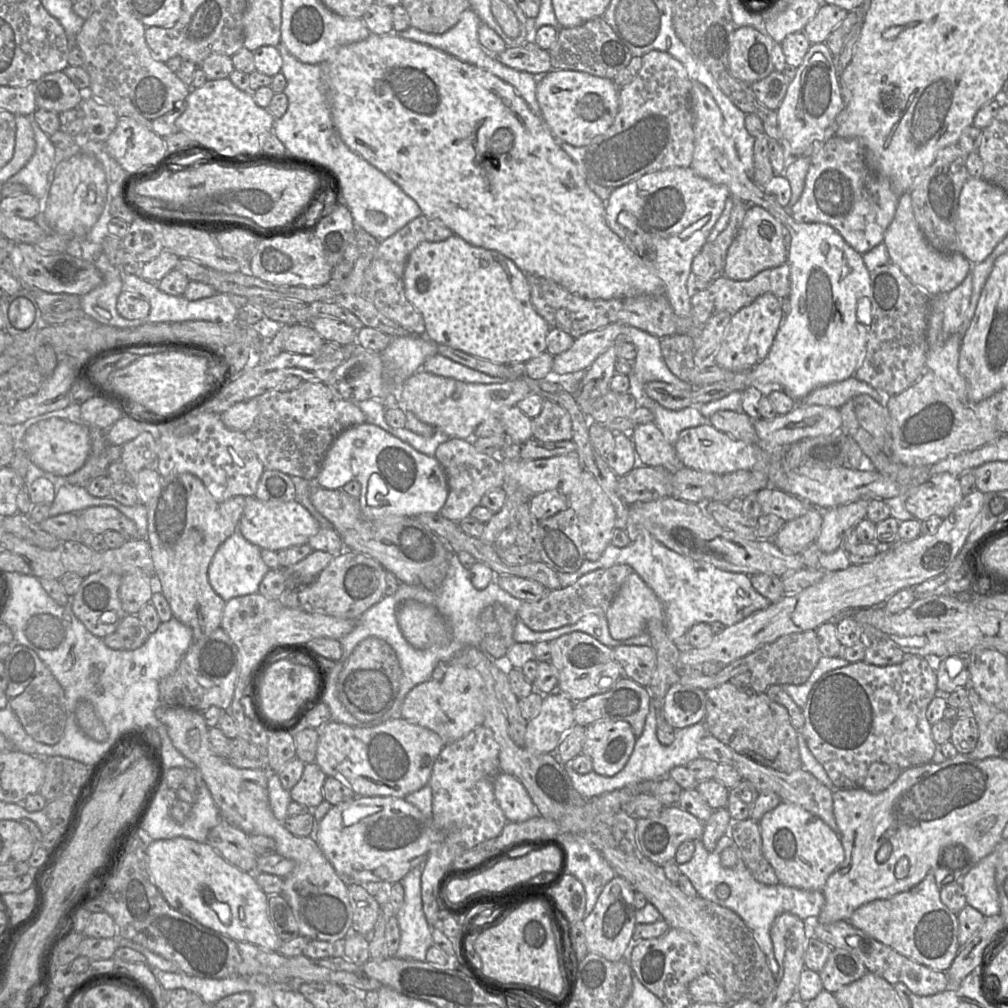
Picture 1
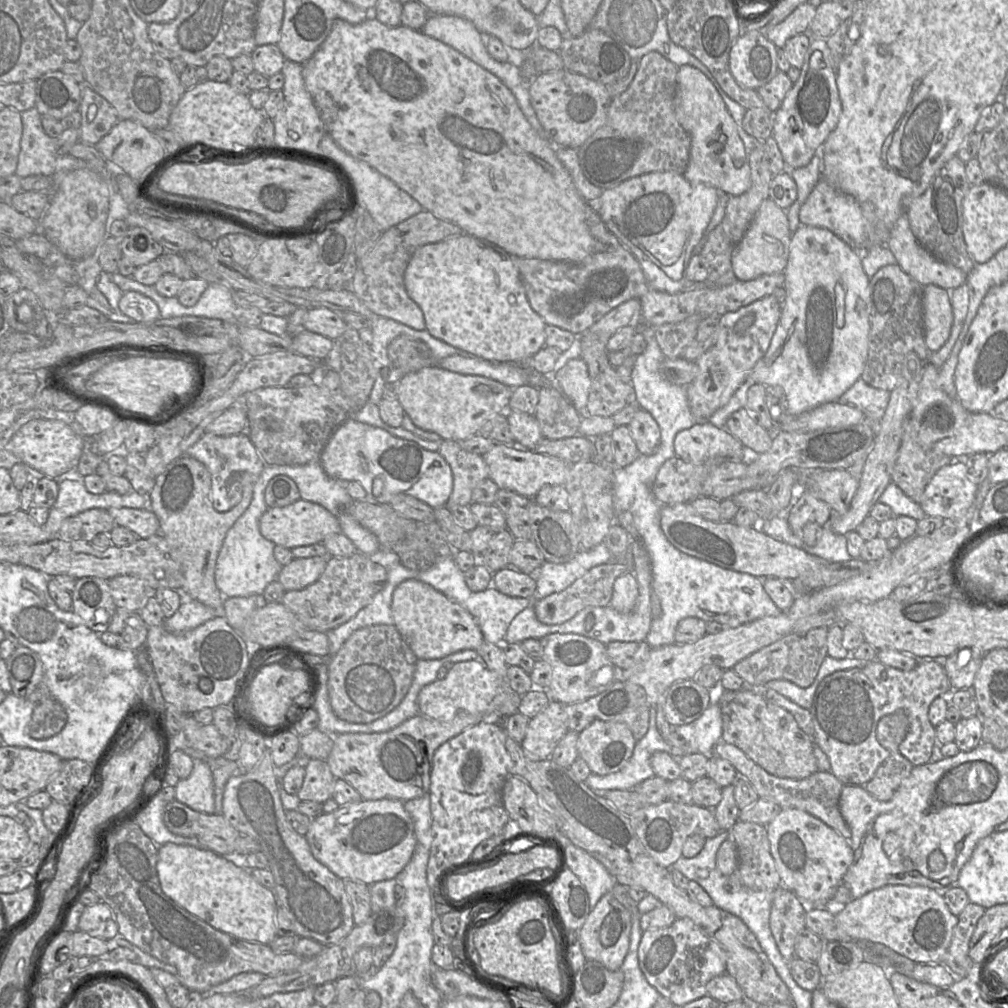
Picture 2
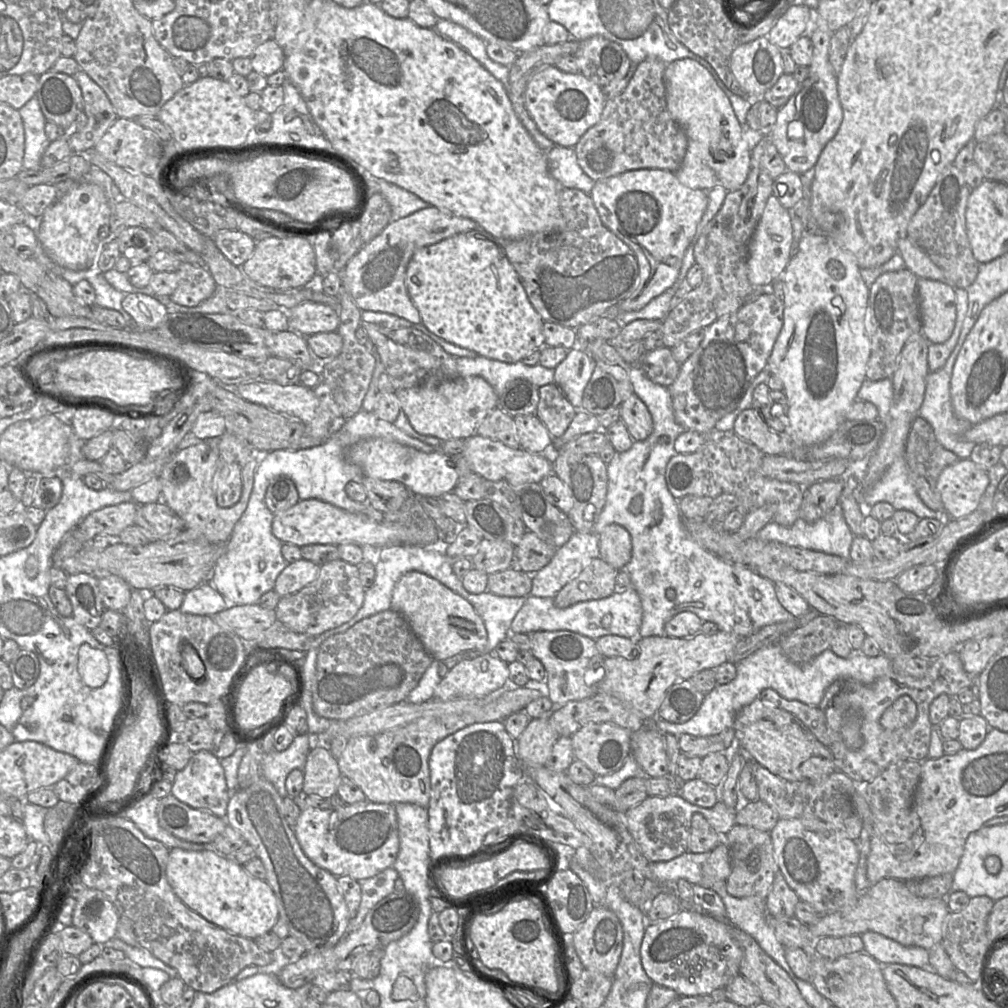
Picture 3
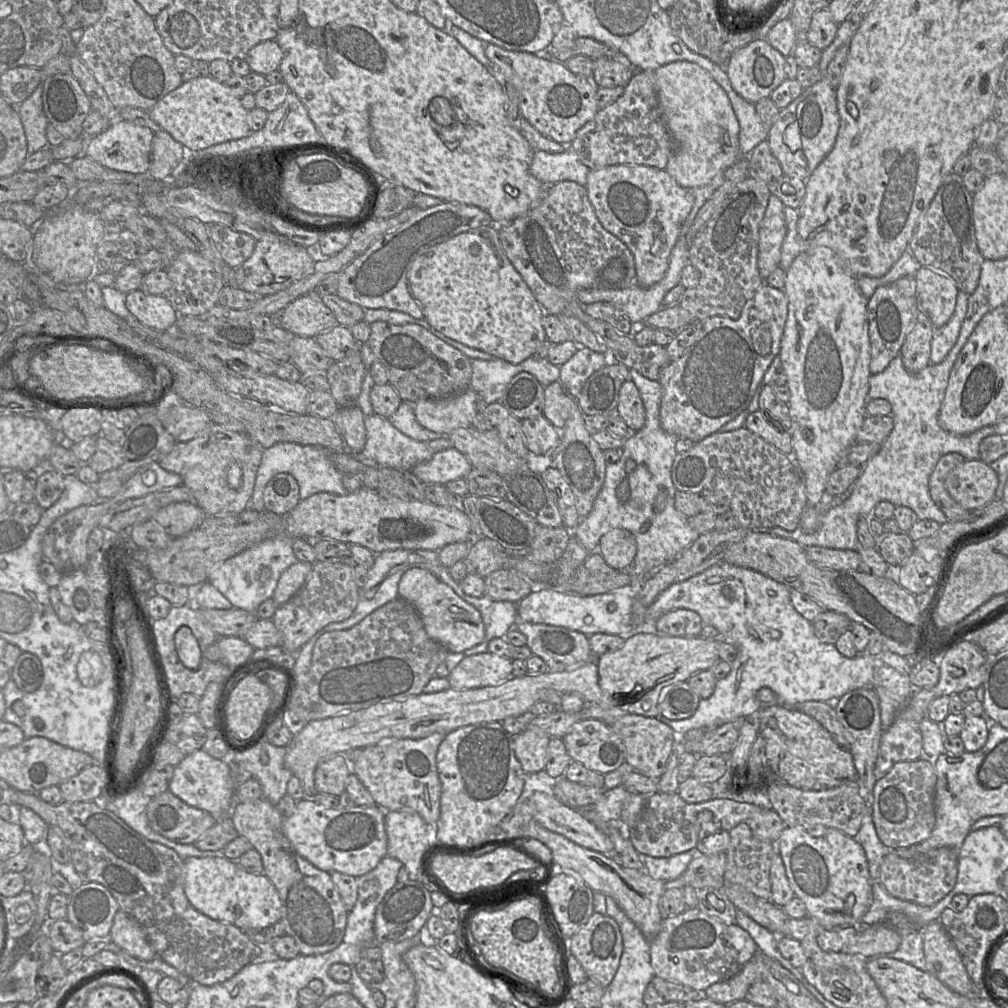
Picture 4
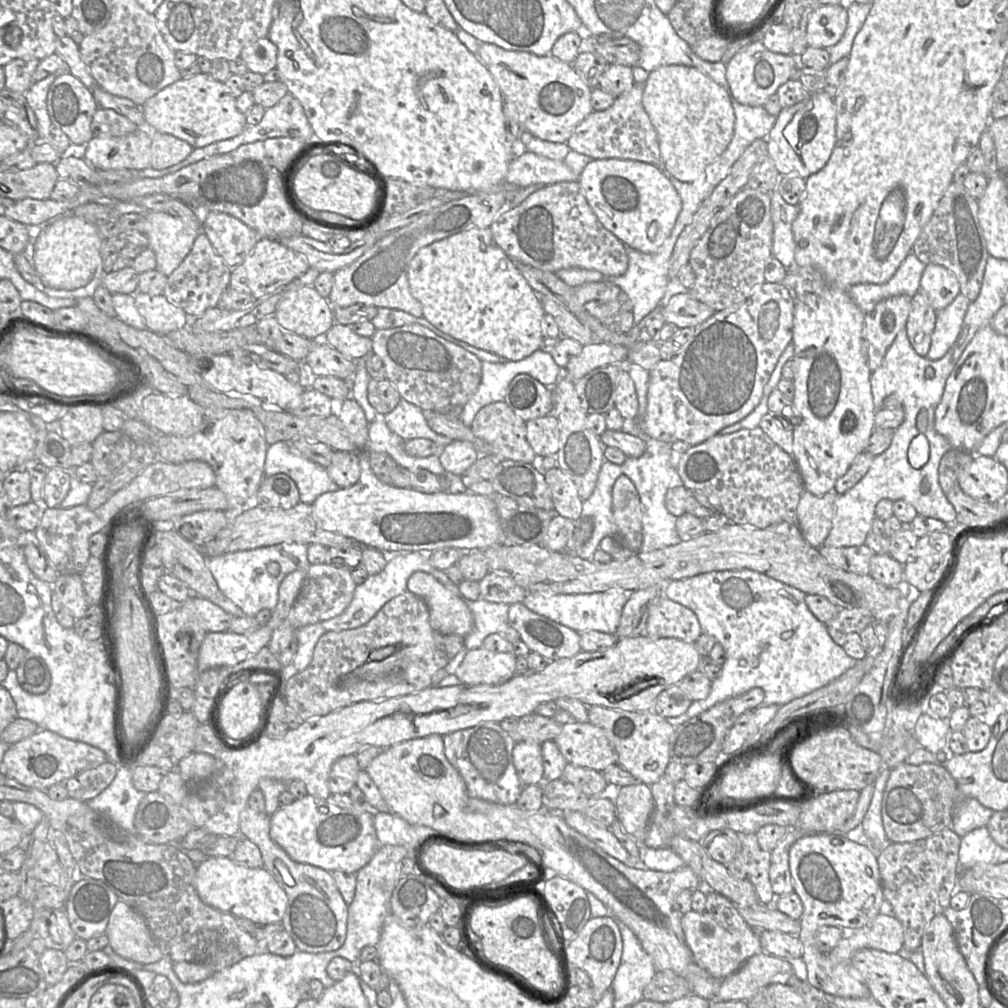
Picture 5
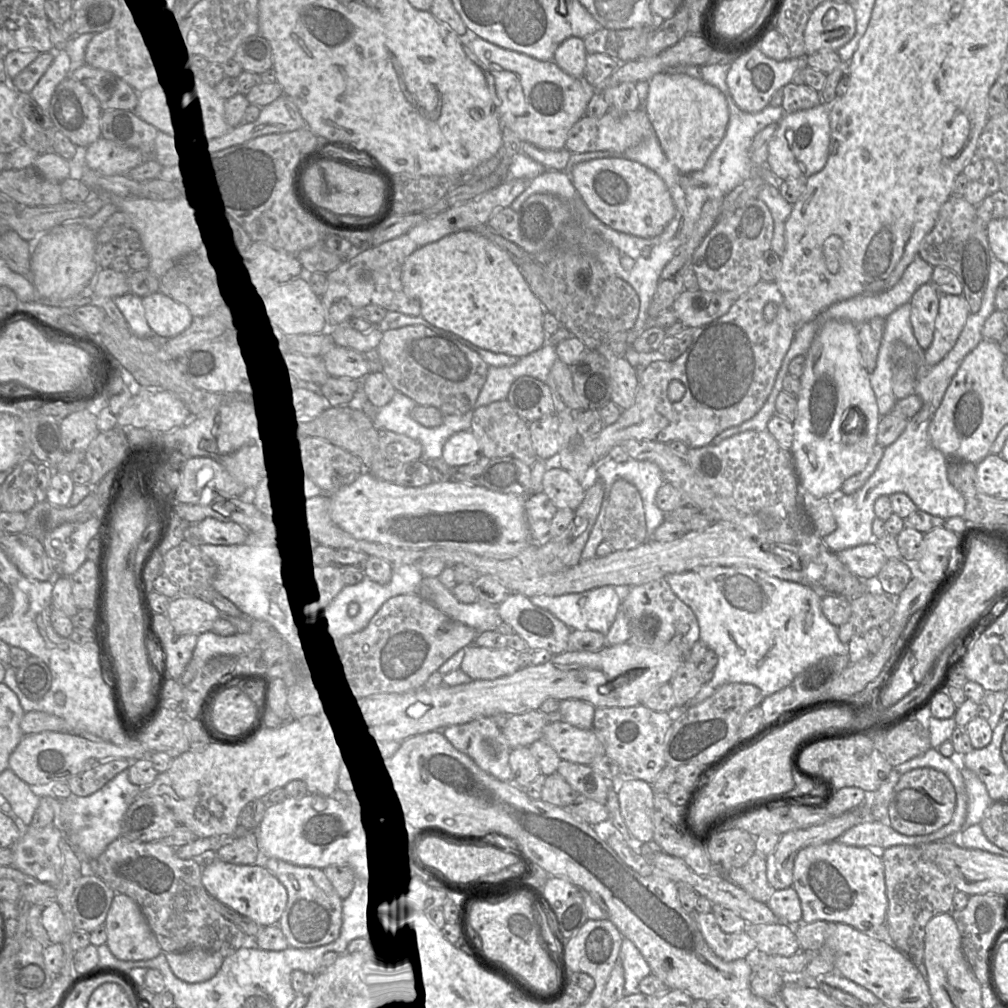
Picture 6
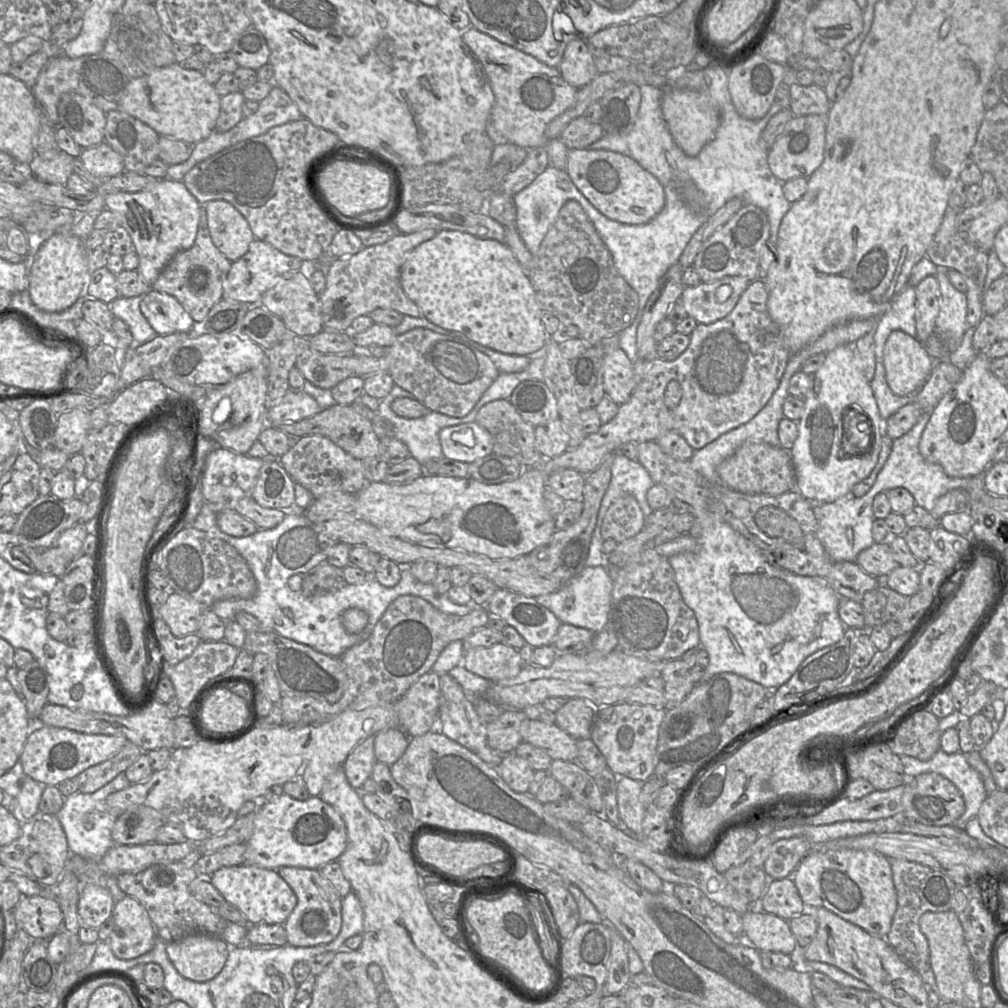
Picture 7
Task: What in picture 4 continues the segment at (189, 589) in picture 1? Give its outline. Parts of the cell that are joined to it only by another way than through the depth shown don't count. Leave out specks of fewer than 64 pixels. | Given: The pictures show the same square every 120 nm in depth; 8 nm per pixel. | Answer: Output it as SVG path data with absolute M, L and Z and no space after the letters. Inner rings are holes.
M213 423L206 432L188 442L177 442L173 450L160 461L168 472L178 474L194 497L194 503L207 517L235 515L246 508L253 493L256 474L261 464L264 449L245 433L234 432ZM232 463L240 465L242 485L239 489L229 488L227 471Z

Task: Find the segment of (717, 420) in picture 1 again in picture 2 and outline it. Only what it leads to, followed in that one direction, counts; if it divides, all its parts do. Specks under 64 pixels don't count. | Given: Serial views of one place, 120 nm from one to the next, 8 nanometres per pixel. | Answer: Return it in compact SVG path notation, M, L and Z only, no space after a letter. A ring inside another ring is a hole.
M746 408L732 413L726 421L725 428L751 454L766 452L773 442L773 433L762 427Z

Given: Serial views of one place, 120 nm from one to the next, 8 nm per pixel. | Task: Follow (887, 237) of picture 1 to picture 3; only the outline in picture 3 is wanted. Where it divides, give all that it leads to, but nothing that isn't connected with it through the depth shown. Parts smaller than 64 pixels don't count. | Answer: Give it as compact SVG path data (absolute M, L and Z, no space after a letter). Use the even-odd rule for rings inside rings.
M908 237L901 238L897 248L904 259L905 267L918 278L946 282L943 270L934 264L923 251L914 246Z

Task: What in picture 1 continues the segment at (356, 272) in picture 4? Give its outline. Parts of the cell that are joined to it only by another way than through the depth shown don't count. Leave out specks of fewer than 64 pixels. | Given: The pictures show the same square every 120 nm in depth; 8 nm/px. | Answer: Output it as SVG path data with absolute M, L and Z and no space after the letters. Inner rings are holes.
M424 215L410 221L392 236L379 243L376 253L364 273L361 296L386 317L395 321L412 335L425 335L425 324L421 313L407 300L404 292L404 270L411 252L421 242L444 241L454 233L439 221Z

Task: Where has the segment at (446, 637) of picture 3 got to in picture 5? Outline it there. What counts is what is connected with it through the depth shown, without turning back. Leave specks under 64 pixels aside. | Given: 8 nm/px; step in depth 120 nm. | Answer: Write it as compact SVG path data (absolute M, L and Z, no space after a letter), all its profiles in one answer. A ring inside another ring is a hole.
M422 571L414 572L407 581L407 591L425 601L430 625L437 632L461 637L471 632L474 626L471 610L433 575Z

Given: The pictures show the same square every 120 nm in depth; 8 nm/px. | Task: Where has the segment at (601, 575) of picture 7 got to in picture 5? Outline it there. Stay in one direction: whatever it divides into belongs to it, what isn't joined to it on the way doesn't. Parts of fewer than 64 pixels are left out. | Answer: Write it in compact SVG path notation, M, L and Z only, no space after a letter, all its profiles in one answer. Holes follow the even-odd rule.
M612 588L604 592L584 594L558 594L554 592L529 592L523 604L531 611L545 616L578 633L600 631L615 636L620 623L624 605L628 597L619 591L621 588Z

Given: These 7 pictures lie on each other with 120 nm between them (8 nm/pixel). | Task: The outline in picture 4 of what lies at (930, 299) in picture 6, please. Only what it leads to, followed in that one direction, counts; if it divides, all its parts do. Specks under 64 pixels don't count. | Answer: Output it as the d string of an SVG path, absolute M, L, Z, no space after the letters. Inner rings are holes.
M919 310L900 350L903 365L907 371L917 373L930 364L934 329L928 316Z

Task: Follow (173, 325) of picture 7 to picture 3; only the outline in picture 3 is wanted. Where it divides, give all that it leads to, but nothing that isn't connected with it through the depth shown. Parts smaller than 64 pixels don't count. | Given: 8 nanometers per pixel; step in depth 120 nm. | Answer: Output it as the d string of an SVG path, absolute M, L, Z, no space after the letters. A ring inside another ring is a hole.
M127 293L122 300L122 307L131 315L137 329L155 329L168 314L160 301L144 293Z

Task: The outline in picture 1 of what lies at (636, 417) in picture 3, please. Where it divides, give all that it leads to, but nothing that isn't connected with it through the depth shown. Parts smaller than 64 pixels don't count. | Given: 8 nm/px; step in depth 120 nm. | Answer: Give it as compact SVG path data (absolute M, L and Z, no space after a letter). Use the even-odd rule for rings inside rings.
M654 421L636 425L631 439L640 465L661 466L671 471L681 466L674 446L667 442Z

